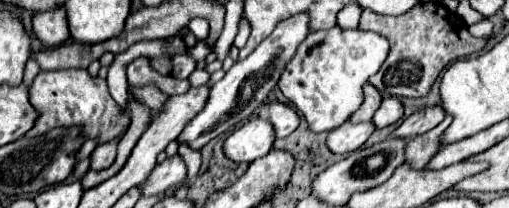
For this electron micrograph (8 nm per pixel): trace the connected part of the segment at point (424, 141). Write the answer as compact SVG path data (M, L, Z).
M446 117L440 125L436 125L432 131L420 135L420 137L414 137L406 143L406 149L404 149L404 155L406 155L406 165L410 165L412 169L424 169L426 163L430 161L430 157L438 151L438 137L444 133L444 129L450 125L452 117Z

